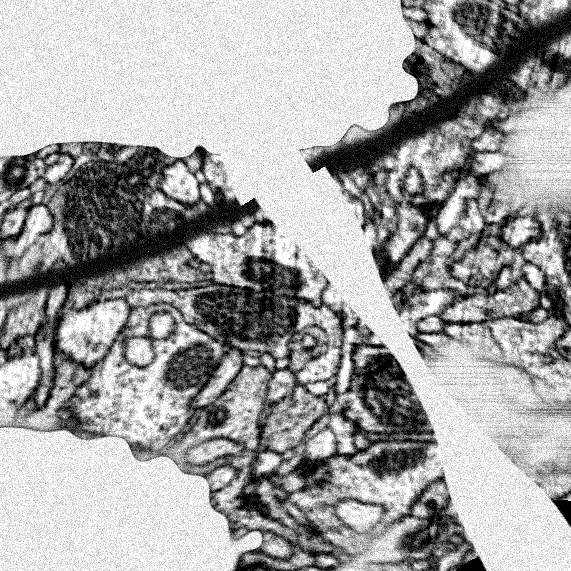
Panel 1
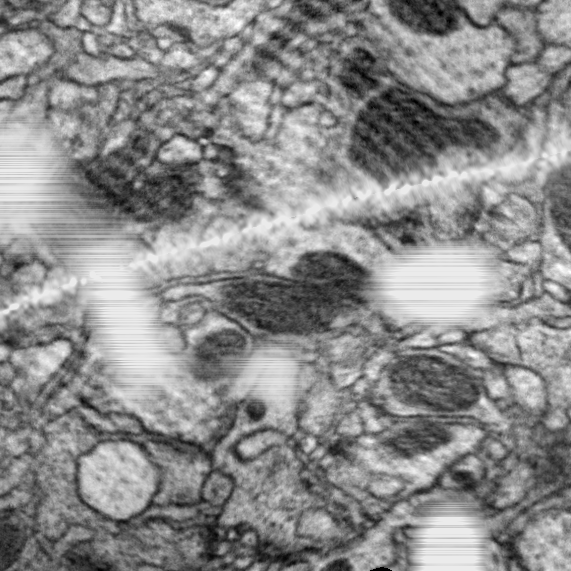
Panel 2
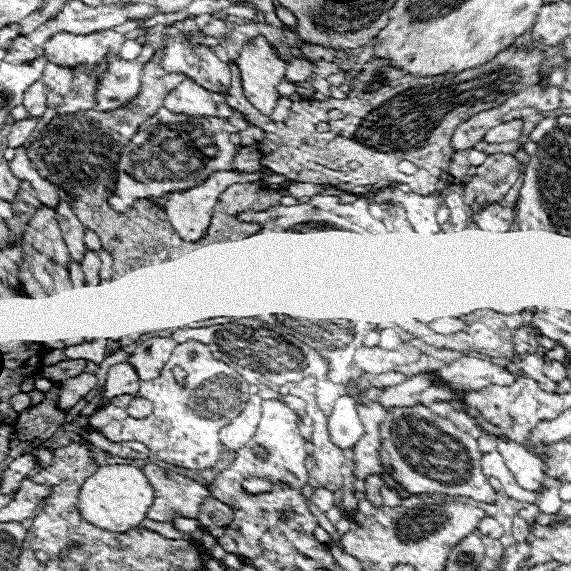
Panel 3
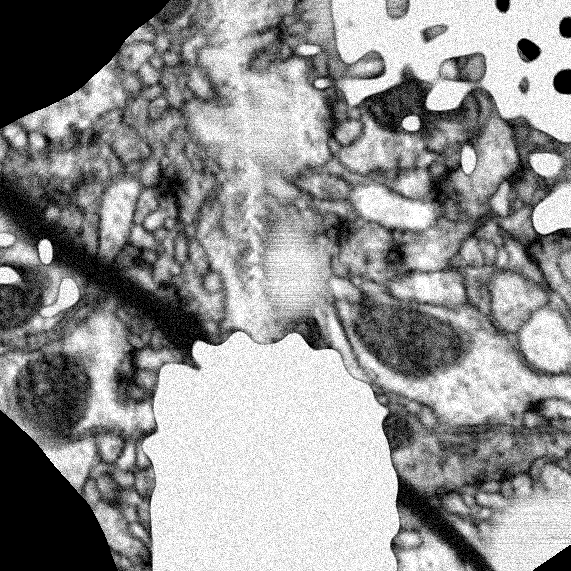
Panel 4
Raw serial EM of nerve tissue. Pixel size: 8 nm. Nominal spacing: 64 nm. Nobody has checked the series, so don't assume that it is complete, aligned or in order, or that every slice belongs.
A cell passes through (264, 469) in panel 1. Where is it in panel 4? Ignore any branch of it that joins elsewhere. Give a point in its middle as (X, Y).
(416, 183)

